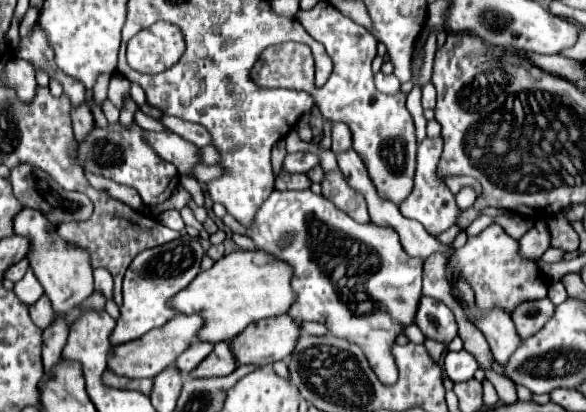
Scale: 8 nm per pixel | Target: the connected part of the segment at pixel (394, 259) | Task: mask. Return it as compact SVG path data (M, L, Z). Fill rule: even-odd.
M310 189L272 191L259 208L254 223L248 227L242 227L232 215L226 215L222 221L230 231L252 237L258 249L294 269L290 285L296 299L288 309L290 317L322 323L328 335L358 345L384 385L394 385L398 381L392 345L404 327L414 323L422 297L424 259L410 257L392 227L378 227L372 223L360 225L332 201L314 195ZM286 233L294 235L292 245L280 249L278 241Z

